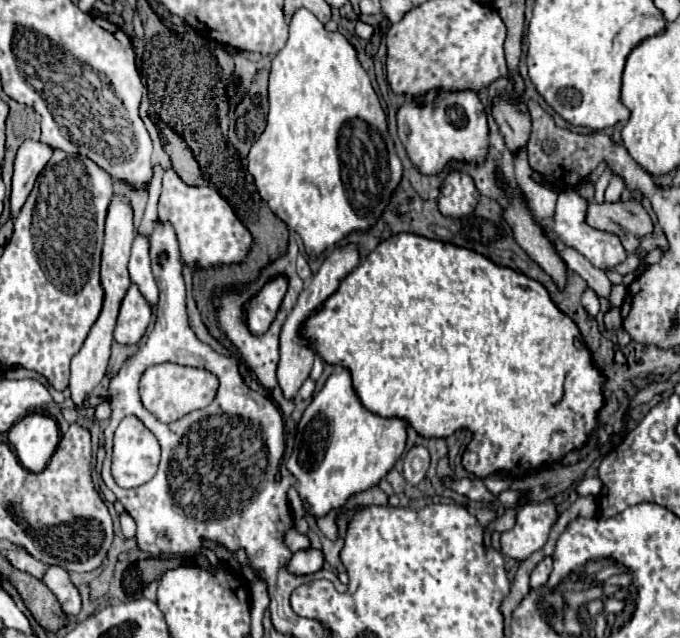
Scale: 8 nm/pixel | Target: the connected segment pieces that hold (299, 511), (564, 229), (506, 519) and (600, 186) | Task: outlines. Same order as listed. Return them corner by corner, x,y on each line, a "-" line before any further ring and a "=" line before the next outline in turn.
290,487
290,489
288,489
288,505
290,505
290,509
292,509
292,513
294,513
296,517
302,517
302,515
304,515
304,505
302,505
302,501
300,501
300,497
298,497
296,487
=
562,191
558,195
558,203
556,203
556,213
554,213
554,227
552,231
556,233
556,237
566,245
576,249
580,255
584,255
594,267
598,269
612,269
618,267
624,259
626,259
626,251
618,239
618,235
608,233
608,231
600,231
590,227
588,223
584,223
584,209
578,209
578,197
568,197
568,191
=
507,509
506,512
497,517
487,527
484,528
484,545
490,546
491,535
494,530
507,531
510,530
516,522
516,509
=
609,167
603,172
603,174
599,177
597,182
595,183
595,195
594,200
596,203
603,203
604,202
604,193
605,189
607,188
610,179
612,178
612,171

